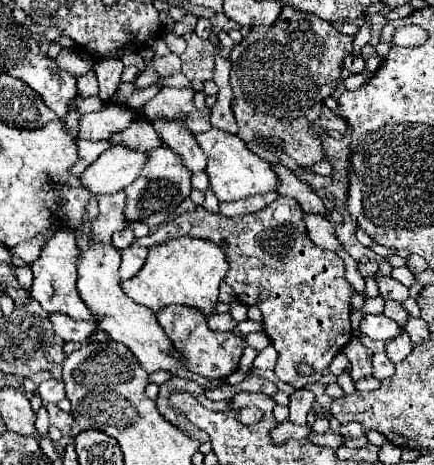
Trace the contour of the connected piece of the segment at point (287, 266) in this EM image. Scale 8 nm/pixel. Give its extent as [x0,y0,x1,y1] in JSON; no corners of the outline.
[134,196,354,388]

